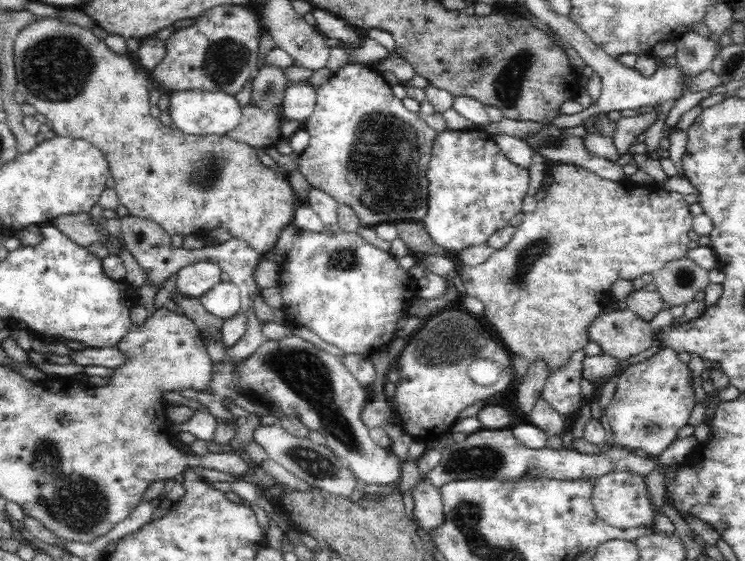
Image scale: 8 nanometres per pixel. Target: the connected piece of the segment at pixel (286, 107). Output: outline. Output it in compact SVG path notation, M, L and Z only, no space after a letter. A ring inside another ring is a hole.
M308 81L288 86L281 108L282 116L292 120L305 121L314 112L317 103L317 88L318 86L314 86Z

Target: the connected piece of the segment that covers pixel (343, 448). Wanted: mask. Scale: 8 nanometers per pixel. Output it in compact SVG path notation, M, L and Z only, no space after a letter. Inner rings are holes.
M287 331L280 340L266 339L256 352L242 363L234 364L230 358L222 363L213 364L213 378L209 381L207 391L221 399L242 408L248 416L264 417L272 415L277 422L280 418L298 418L308 430L324 436L327 447L355 473L366 485L398 486L401 459L372 441L370 431L364 421L362 412L370 401L370 391L364 388L346 368L337 356L329 354L306 341L293 332Z

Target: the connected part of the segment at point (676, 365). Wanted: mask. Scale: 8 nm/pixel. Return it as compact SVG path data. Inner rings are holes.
M663 347L662 350L654 351L651 357L644 362L632 365L626 372L622 372L619 378L615 380L614 400L605 410L606 420L610 423L615 444L626 449L640 448L646 452L646 456L662 454L669 444L679 438L680 430L689 424L691 413L698 403L693 390L691 375L688 364L679 360L679 354L673 350L673 347Z

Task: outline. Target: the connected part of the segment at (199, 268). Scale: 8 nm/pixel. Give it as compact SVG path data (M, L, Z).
M200 260L181 268L177 274L177 291L191 300L198 300L221 281L223 269L209 260Z

